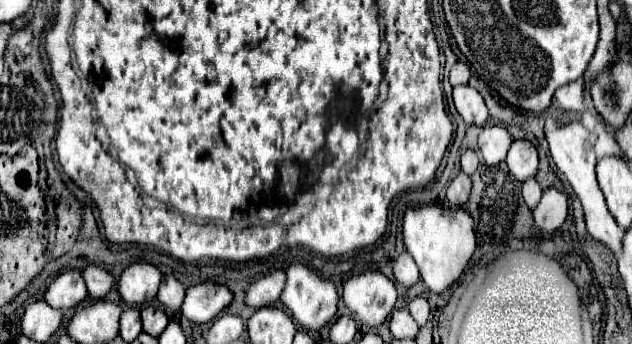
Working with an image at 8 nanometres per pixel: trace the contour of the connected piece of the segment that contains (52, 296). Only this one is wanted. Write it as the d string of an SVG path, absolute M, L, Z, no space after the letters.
M69 269L65 273L61 273L47 289L45 293L45 301L51 307L57 309L71 309L75 307L79 301L83 301L87 297L87 289L85 289L85 279L81 277L79 269Z

